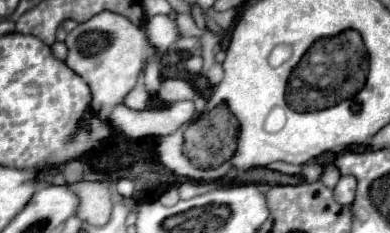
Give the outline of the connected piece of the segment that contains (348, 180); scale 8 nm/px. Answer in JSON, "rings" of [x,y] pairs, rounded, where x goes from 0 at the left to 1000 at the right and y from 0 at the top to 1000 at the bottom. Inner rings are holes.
{"rings":[[[874,760],[864,803],[854,811],[859,820],[859,863],[874,871],[874,880],[900,880],[905,854],[910,854],[910,803],[915,803],[910,760]]]}

